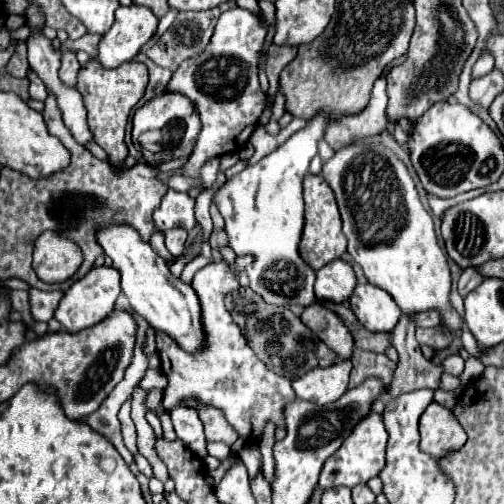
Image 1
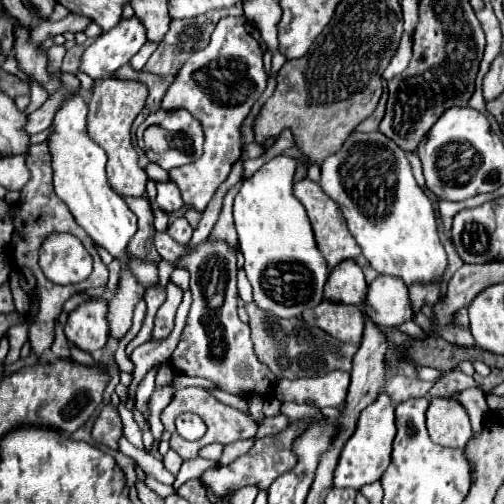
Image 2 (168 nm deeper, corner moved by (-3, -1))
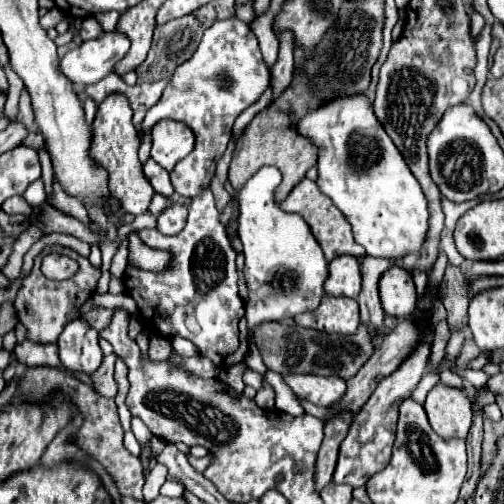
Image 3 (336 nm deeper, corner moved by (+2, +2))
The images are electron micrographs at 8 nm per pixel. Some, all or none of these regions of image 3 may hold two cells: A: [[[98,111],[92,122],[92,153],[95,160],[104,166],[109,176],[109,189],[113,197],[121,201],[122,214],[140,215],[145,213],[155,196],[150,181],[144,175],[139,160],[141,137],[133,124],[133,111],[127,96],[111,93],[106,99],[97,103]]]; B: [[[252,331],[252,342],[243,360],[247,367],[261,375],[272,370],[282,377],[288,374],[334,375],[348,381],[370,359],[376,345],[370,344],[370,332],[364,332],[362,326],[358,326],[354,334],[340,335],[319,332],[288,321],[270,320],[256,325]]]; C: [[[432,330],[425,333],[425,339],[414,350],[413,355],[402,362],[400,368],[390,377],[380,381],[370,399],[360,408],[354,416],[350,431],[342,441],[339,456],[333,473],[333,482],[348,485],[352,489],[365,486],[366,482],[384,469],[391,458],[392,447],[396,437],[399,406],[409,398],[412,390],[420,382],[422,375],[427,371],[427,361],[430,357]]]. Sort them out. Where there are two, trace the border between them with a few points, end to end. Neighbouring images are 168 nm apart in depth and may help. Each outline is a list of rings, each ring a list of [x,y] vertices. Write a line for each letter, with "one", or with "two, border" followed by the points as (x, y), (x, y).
A: one
B: two, border (252, 341), (260, 355), (267, 369)
C: one

